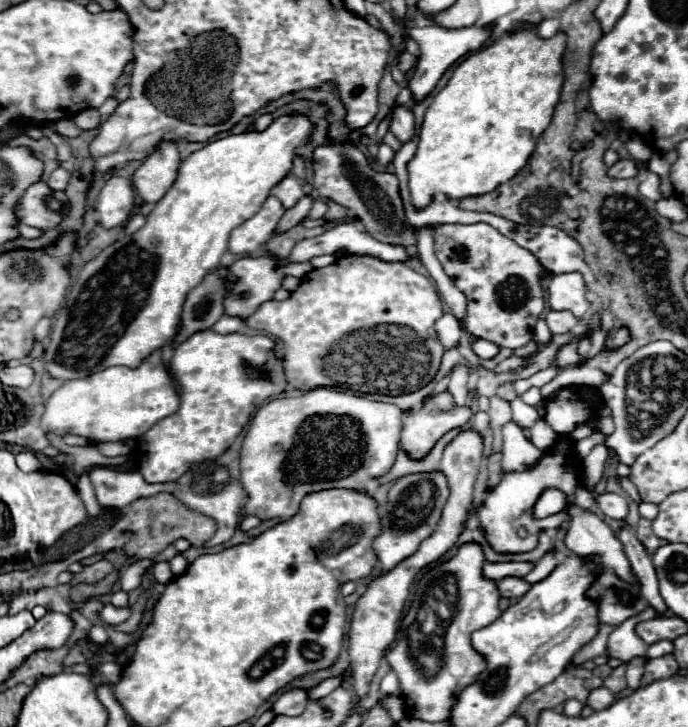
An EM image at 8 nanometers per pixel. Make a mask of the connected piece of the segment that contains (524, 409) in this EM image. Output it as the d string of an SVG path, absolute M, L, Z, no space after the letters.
M516 396L514 400L510 400L510 406L512 406L512 418L514 418L514 422L518 426L522 426L522 428L530 428L540 418L538 408L524 404L520 400L520 396Z

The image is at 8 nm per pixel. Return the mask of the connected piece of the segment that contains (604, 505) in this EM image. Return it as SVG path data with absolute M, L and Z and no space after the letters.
M602 494L598 496L598 506L600 510L614 520L624 520L628 516L628 504L624 504L624 498L620 494Z

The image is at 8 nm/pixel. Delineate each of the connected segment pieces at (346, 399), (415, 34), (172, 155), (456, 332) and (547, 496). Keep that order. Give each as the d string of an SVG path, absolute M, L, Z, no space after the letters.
M314 388L304 392L298 398L276 398L264 406L260 406L254 416L252 422L248 426L248 432L242 440L242 450L240 450L240 482L244 486L244 490L248 492L248 502L246 502L246 514L258 516L260 520L270 520L270 518L292 518L298 512L298 506L302 502L302 498L314 490L324 490L324 488L356 488L356 490L364 490L368 480L378 478L382 474L386 474L392 464L394 458L400 450L400 432L402 432L402 410L394 404L386 404L386 402L376 402L376 400L368 400L364 396L352 396L346 392L336 392L330 388Z
M428 24L428 26L422 26L422 28L418 28L418 26L410 28L408 36L412 40L416 40L418 46L420 46L418 64L416 64L416 68L414 68L414 72L412 72L410 80L408 80L408 88L412 92L412 102L420 104L434 90L436 82L440 80L440 76L446 72L448 66L452 66L464 54L482 48L482 44L490 36L490 30L488 28L476 28L476 26L462 28L462 30L446 30L446 28L440 28L436 24Z
M162 142L132 176L132 184L144 202L158 202L174 184L180 168L180 156L174 142Z
M444 314L438 322L436 322L436 334L440 338L440 342L444 344L444 348L452 348L458 344L460 338L460 324L452 314Z
M546 490L534 506L534 516L544 518L564 508L564 494L560 490Z

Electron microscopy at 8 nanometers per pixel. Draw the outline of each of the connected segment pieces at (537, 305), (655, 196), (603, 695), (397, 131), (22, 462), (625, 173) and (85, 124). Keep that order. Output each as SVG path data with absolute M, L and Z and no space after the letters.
M438 224L432 226L434 234L434 252L440 260L444 272L450 276L452 284L462 290L468 298L468 314L466 314L466 328L476 338L490 340L498 346L506 348L522 348L534 338L534 326L544 310L544 288L540 282L542 266L540 262L516 242L500 234L496 228L488 224Z
M642 172L640 174L640 194L650 198L650 200L660 200L662 192L660 192L660 176L652 174L652 172Z
M600 686L600 688L594 688L594 690L590 692L590 696L588 696L588 700L586 700L586 706L590 706L592 710L604 710L604 708L608 708L612 702L614 702L614 694L612 694L608 688Z
M400 106L394 110L392 114L392 124L390 124L390 132L404 144L408 140L412 140L414 136L414 116L412 110L406 106Z
M24 452L24 454L20 454L18 458L16 458L16 462L18 462L18 466L24 470L24 472L32 472L32 470L38 470L38 464L36 464L36 458L32 456L32 454L28 454L28 452Z
M618 160L614 166L608 168L608 174L612 178L632 178L632 176L638 176L640 168L634 160Z
M86 108L86 110L78 112L72 120L80 130L94 130L100 126L100 114L96 108Z

